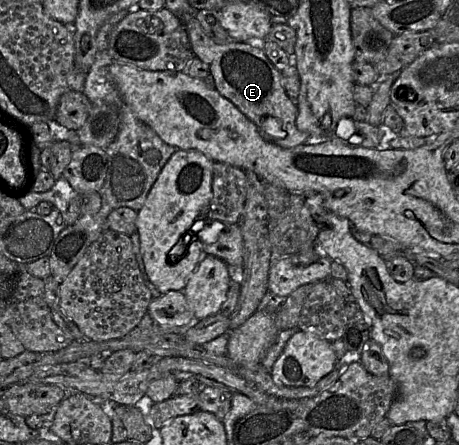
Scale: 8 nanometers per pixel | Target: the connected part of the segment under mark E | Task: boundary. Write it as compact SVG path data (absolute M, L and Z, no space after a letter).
M195 18L184 19L183 23L194 55L209 66L217 92L252 121L265 140L281 148L293 148L308 141L309 134L296 126L297 105L286 94L281 73L269 61L263 49L235 40L217 44Z

